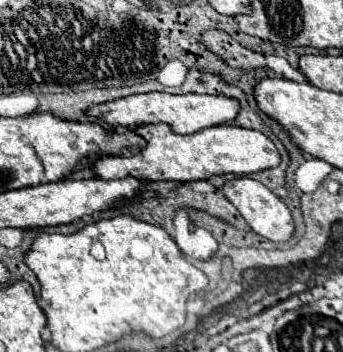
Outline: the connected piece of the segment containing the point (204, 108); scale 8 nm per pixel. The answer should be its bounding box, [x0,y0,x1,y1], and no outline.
[89,92,241,134]

